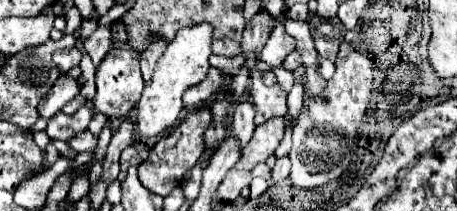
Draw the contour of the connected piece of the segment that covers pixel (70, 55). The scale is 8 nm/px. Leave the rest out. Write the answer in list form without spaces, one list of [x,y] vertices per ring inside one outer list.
[[[70,48],[70,50],[58,50],[52,56],[54,64],[60,68],[60,74],[66,74],[70,68],[80,64],[80,52],[78,48]]]

